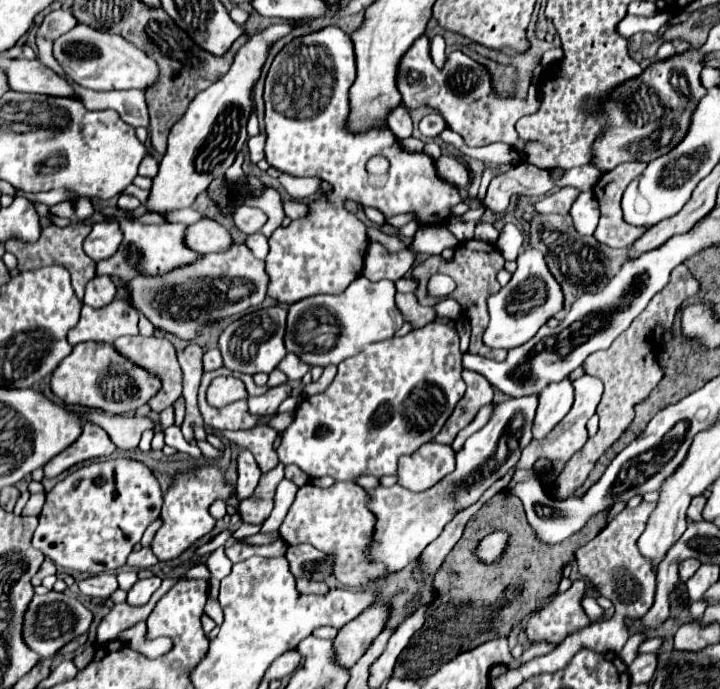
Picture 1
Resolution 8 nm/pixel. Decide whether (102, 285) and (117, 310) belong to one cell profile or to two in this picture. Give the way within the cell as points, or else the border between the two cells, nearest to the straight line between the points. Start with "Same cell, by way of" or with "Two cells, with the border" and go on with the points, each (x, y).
Two cells, with the border (82, 303), (87, 304), (87, 306), (91, 306), (91, 308), (103, 308), (103, 306), (107, 306), (107, 304), (113, 302), (113, 300), (116, 297)

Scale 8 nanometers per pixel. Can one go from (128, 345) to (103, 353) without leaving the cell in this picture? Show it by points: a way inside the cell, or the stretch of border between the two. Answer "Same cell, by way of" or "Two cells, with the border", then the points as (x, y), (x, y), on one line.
Two cells, with the border (114, 343), (115, 350), (119, 354), (126, 356), (133, 364), (144, 368), (148, 374), (157, 376), (161, 381), (161, 389), (147, 403)

